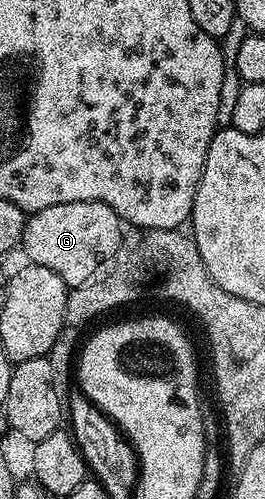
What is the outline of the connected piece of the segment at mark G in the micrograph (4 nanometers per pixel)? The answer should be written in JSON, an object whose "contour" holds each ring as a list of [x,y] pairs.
{"contour":[[[102,202],[55,204],[55,208],[32,211],[25,219],[20,249],[34,266],[51,268],[72,288],[88,280],[119,248],[123,237],[123,223],[117,213]]]}

